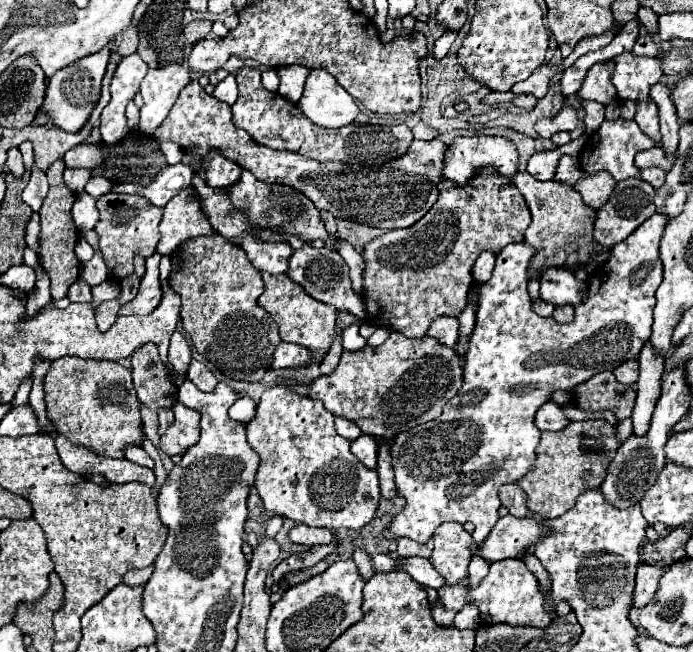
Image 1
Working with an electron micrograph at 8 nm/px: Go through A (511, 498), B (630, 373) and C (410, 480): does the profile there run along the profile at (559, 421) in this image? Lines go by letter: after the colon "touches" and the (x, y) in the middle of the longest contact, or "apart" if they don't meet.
A: apart
B: apart
C: touches (535, 416)

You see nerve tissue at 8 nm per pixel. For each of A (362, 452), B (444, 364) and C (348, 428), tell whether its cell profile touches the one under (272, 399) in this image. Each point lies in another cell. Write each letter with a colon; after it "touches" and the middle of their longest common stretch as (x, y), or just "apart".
A: touches (359, 459)
B: touches (323, 405)
C: touches (339, 433)

